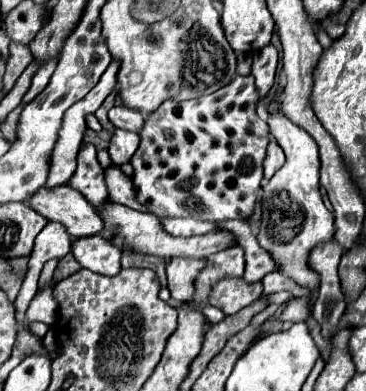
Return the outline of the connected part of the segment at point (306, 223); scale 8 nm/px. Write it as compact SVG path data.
M276 98L274 108L270 110L270 116L268 116L268 128L270 128L270 134L276 138L278 146L284 150L286 162L264 186L262 224L260 224L258 242L262 244L264 250L268 250L280 262L280 272L284 276L292 278L298 286L314 292L320 286L320 276L314 270L310 270L310 266L306 264L308 252L316 244L332 240L334 216L324 206L322 196L320 196L318 146L306 130L292 124L284 116L284 112L280 112L280 104L282 100Z

